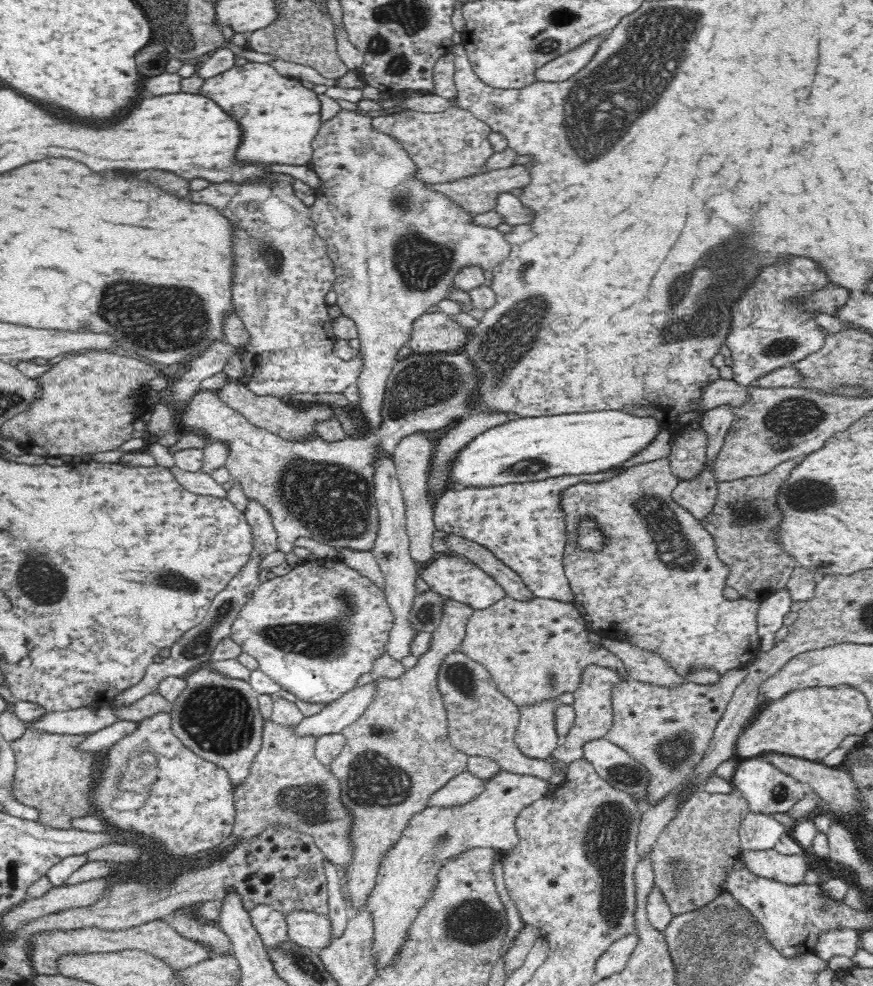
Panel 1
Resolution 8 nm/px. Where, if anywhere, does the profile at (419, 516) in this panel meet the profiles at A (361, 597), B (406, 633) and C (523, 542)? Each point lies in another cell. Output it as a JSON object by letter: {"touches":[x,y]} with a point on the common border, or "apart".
{"A":"apart","B":{"touches":[404,512]},"C":{"touches":[433,519]}}

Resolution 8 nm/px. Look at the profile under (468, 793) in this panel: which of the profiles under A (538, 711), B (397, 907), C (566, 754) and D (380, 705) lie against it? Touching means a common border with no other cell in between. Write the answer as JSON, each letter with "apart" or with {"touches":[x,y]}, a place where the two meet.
{"A":"apart","B":{"touches":[459,805]},"C":"apart","D":{"touches":[443,785]}}

